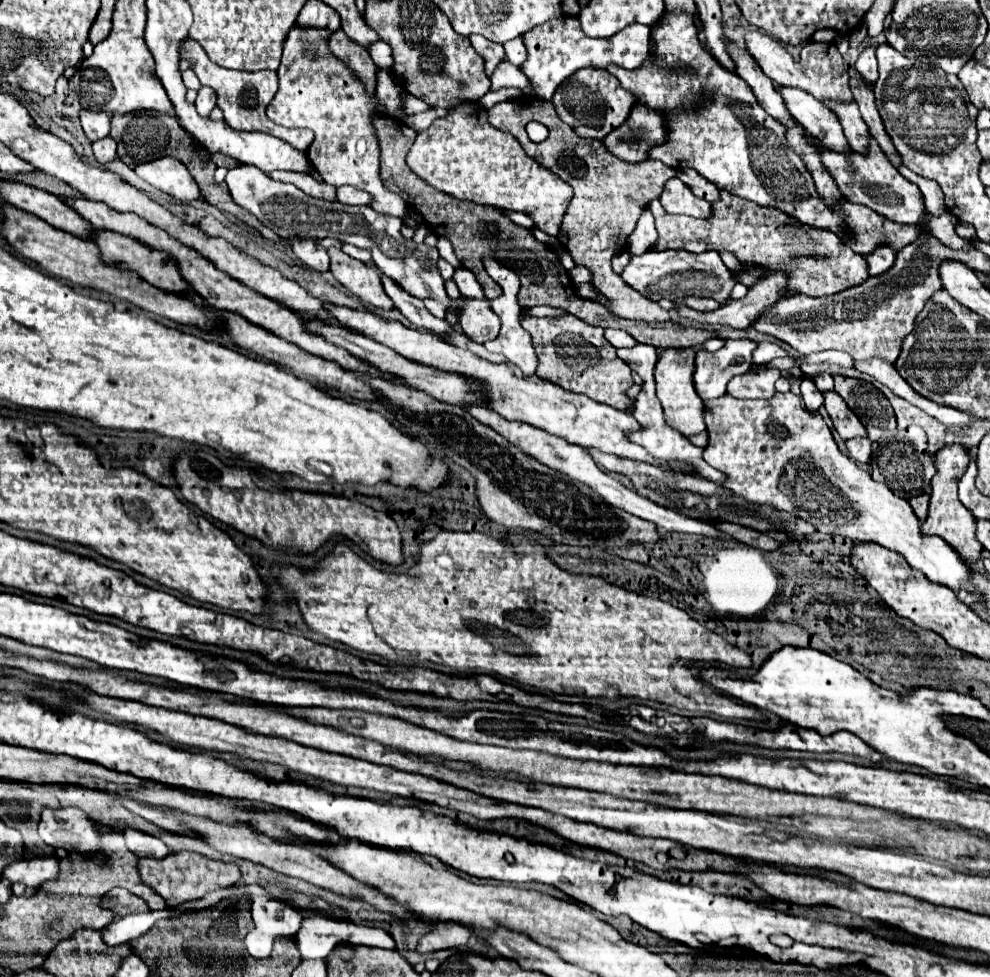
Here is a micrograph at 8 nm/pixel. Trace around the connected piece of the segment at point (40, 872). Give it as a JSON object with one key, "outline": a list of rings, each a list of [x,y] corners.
{"outline":[[[30,856],[10,862],[2,878],[10,882],[20,882],[30,888],[40,888],[44,882],[58,878],[60,874],[60,858],[56,856]]]}

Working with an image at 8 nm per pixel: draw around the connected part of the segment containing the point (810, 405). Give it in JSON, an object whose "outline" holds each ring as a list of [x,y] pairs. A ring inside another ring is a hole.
{"outline":[[[804,376],[804,380],[800,382],[800,392],[802,392],[802,402],[810,412],[816,412],[822,406],[822,394],[816,390],[816,384],[810,376]]]}

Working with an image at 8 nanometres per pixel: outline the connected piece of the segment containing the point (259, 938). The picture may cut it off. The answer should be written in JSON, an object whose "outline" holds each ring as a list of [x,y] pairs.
{"outline":[[[250,896],[250,900],[254,930],[246,936],[244,944],[254,958],[268,958],[278,938],[296,936],[302,922],[302,912],[272,896]]]}

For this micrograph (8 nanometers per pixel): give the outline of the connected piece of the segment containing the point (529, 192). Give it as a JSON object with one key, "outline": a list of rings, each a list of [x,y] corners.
{"outline":[[[458,104],[446,118],[438,118],[430,128],[418,133],[408,152],[408,166],[436,190],[458,200],[488,204],[528,214],[548,236],[556,236],[560,218],[572,196],[572,188],[526,156],[518,140],[492,128],[486,122],[486,110],[478,104]]]}

